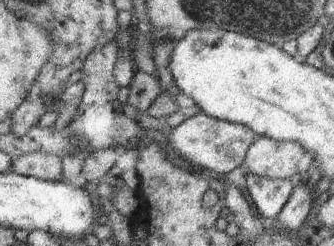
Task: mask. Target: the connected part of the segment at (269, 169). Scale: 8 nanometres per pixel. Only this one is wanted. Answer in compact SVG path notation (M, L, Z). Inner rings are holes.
M262 136L249 148L243 161L248 172L270 179L290 179L307 151L299 143Z

